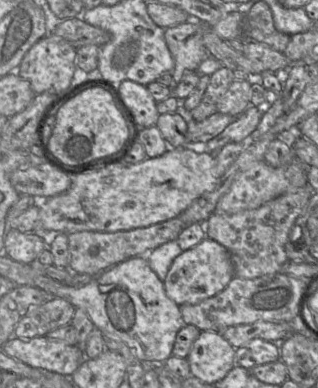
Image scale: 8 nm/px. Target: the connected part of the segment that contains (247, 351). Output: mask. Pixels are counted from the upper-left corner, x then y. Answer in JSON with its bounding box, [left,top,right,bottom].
[235,338,280,369]

